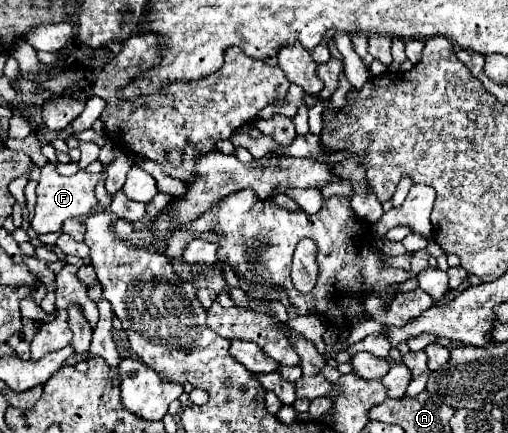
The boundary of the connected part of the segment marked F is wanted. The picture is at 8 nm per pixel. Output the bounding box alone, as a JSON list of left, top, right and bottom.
[31,171,101,233]

